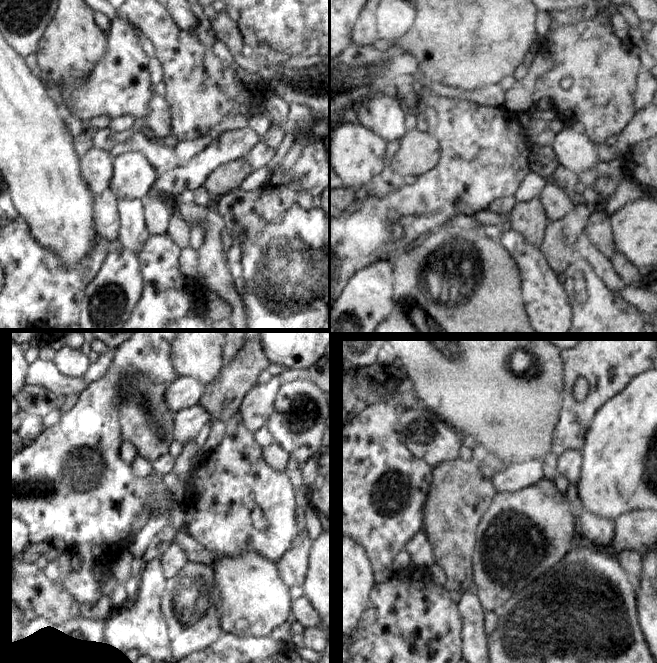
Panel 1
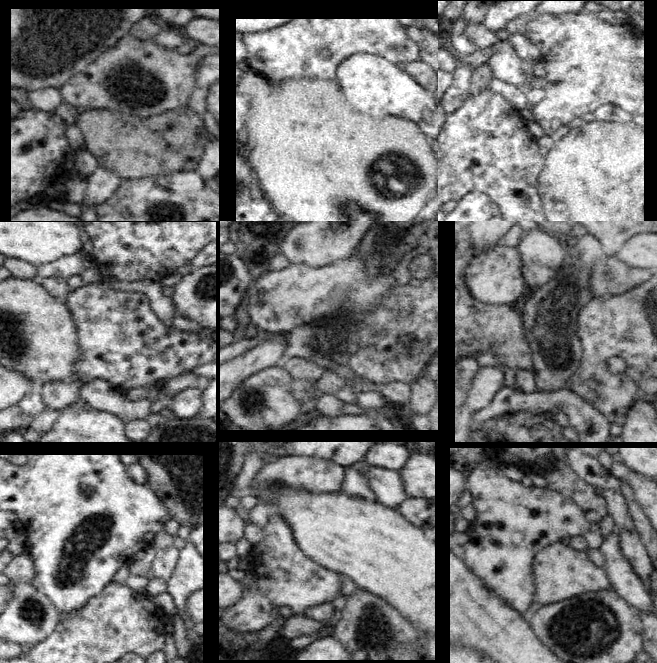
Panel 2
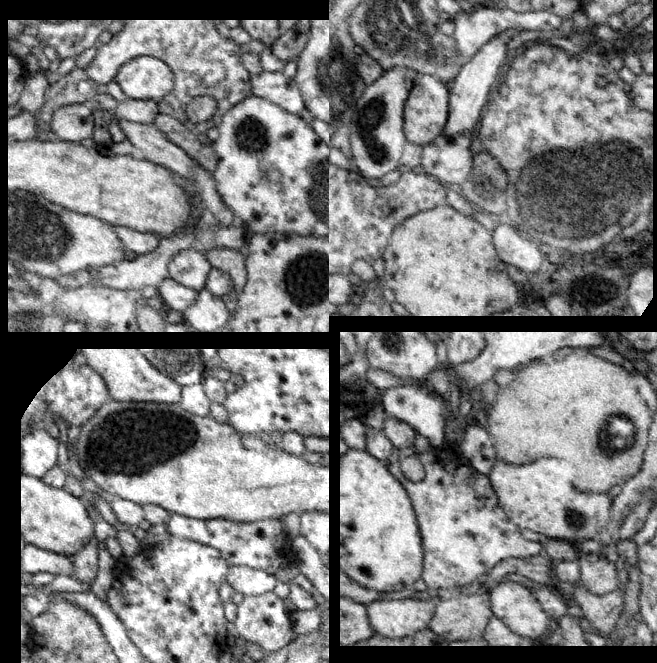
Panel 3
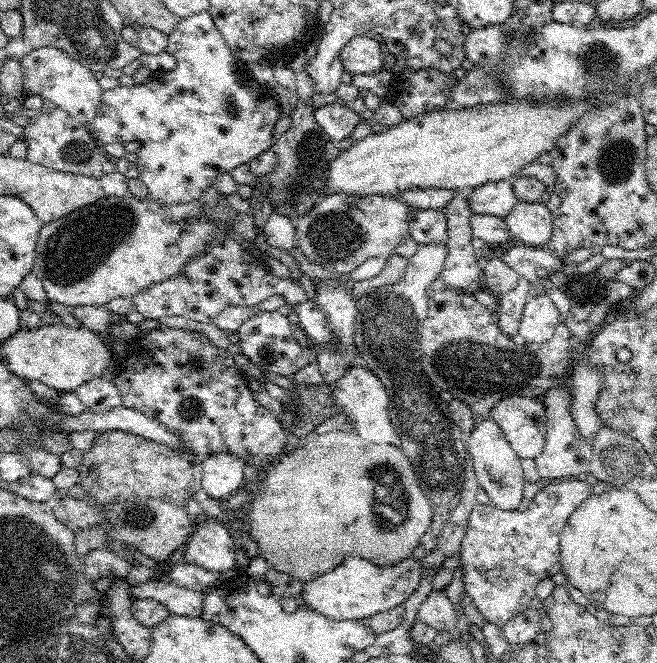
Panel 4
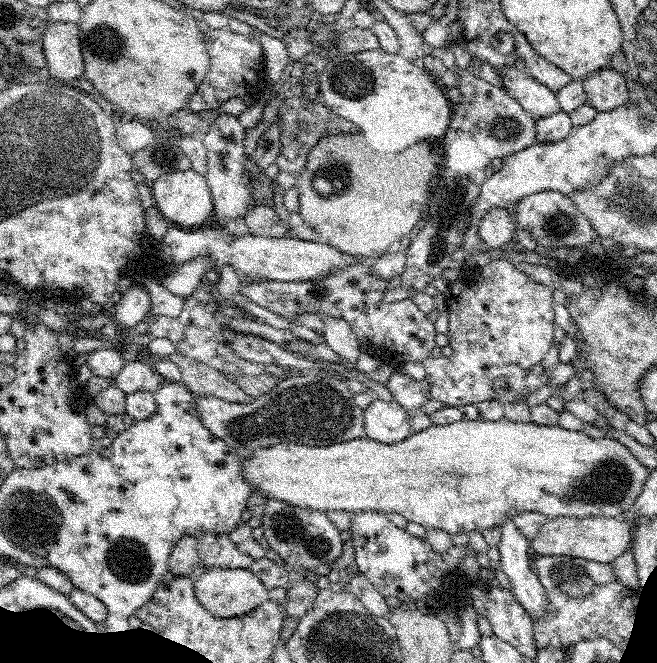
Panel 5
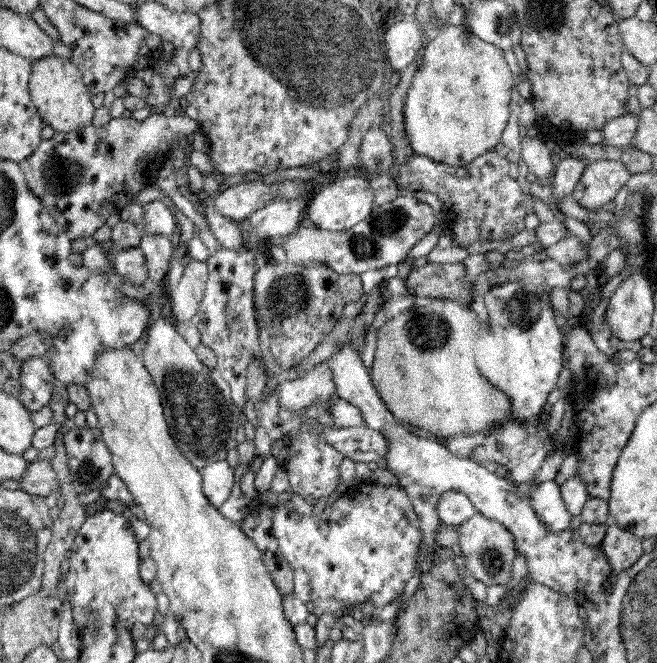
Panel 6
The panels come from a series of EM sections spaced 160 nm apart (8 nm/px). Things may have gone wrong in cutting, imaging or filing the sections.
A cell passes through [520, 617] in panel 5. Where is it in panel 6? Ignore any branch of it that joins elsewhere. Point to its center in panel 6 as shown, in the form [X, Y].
[105, 584]

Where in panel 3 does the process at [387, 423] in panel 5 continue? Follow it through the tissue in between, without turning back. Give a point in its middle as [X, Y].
[319, 529]

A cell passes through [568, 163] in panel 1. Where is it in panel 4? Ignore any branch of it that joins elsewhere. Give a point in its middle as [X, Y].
[523, 628]

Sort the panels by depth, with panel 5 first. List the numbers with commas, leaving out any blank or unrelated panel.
5, 6, 3, 4, 2, 1

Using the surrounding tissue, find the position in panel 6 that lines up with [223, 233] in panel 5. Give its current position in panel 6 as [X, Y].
[329, 252]

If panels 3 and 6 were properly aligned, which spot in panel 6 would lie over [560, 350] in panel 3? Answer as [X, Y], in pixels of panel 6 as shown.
[398, 433]

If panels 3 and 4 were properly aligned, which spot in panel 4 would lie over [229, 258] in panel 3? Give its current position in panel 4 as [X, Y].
[535, 177]

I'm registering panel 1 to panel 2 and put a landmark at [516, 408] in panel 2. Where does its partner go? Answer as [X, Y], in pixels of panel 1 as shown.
[226, 102]

